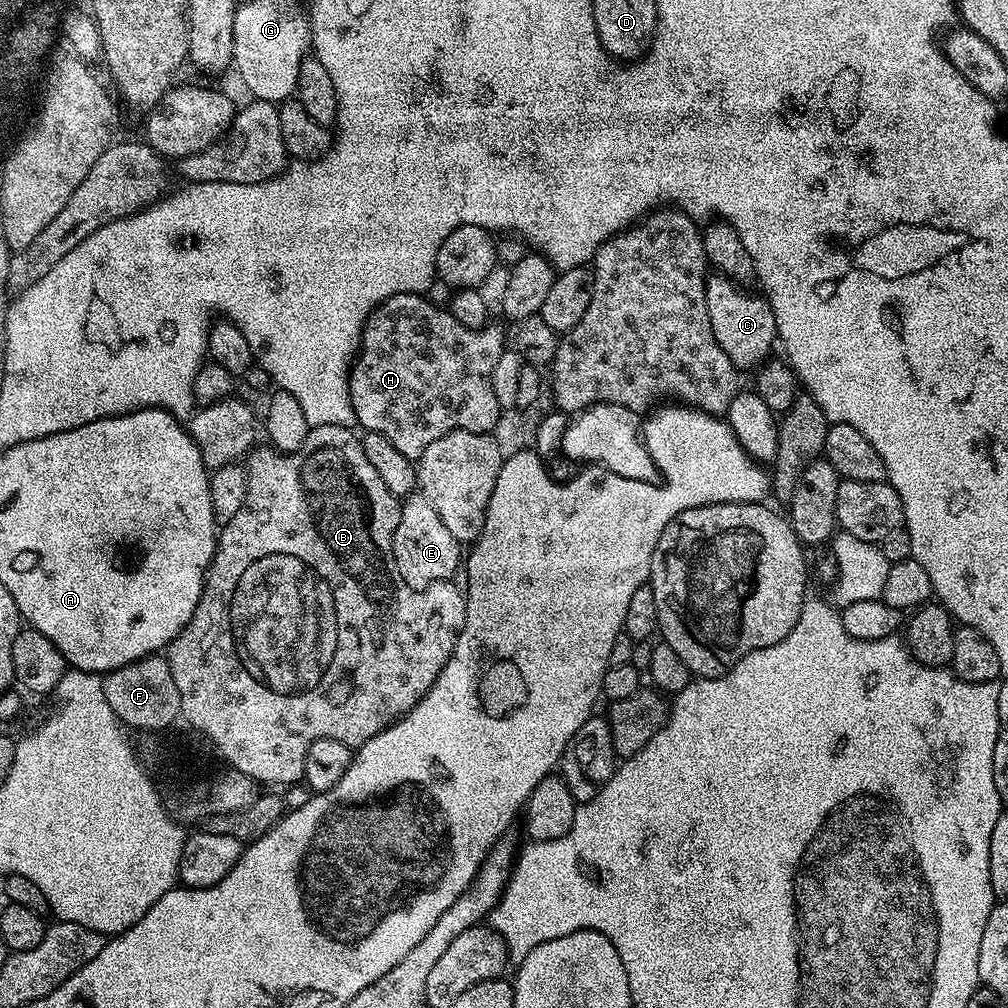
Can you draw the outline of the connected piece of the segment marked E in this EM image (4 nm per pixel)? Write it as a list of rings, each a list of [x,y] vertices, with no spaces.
[[[419,490],[403,497],[398,526],[392,539],[392,557],[398,574],[402,582],[406,582],[406,586],[423,590],[429,588],[431,584],[452,580],[462,564],[460,548],[462,548],[461,541],[456,540],[454,534],[450,534],[450,530],[446,530],[442,518],[438,518],[438,510],[430,506],[428,499]]]

